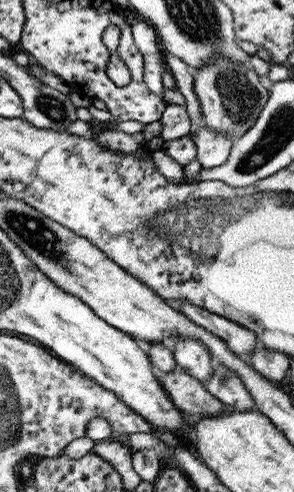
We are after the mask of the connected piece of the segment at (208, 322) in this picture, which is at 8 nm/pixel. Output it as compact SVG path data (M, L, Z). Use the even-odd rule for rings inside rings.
M170 300L169 302L172 308L186 315L190 321L222 339L234 354L250 353L250 350L254 350L259 345L257 336L253 332L242 328L235 322L230 322L208 310L202 310L198 306L192 306L184 300Z

